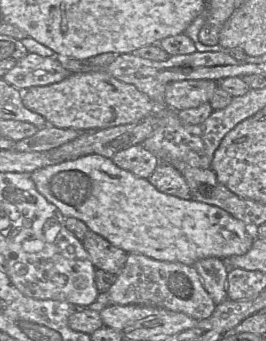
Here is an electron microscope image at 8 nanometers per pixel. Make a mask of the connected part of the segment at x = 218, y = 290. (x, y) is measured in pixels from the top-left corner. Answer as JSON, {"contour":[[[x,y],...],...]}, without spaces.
{"contour":[[[217,257],[204,258],[196,261],[193,267],[216,305],[227,299],[226,279],[229,267],[225,260]]]}

